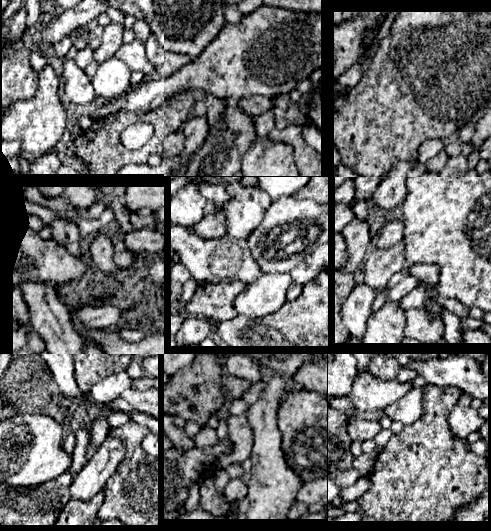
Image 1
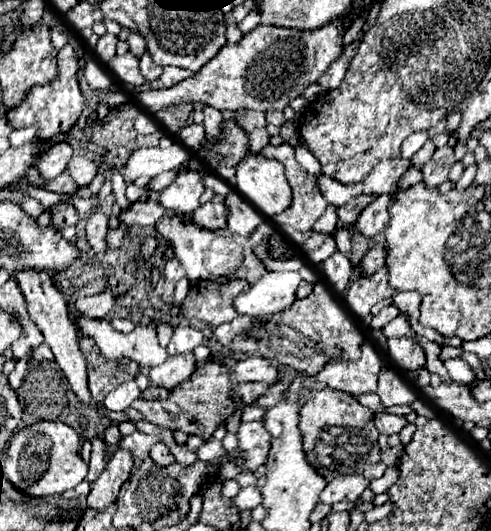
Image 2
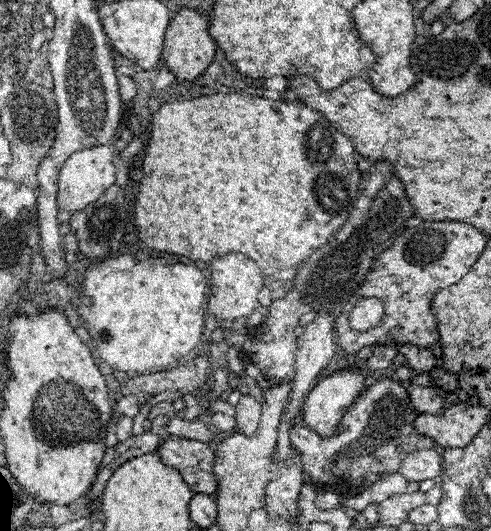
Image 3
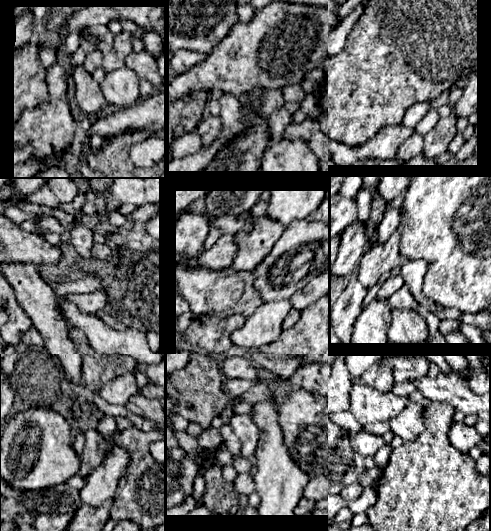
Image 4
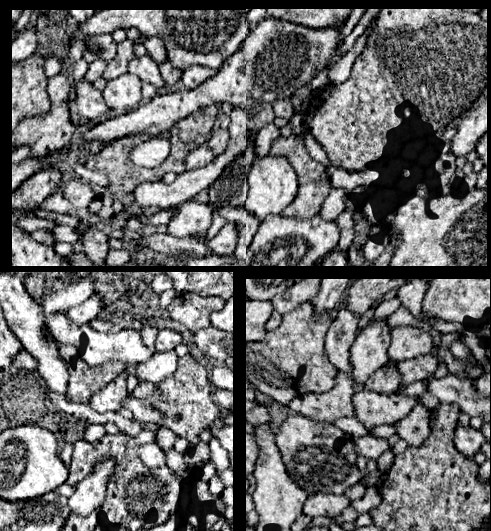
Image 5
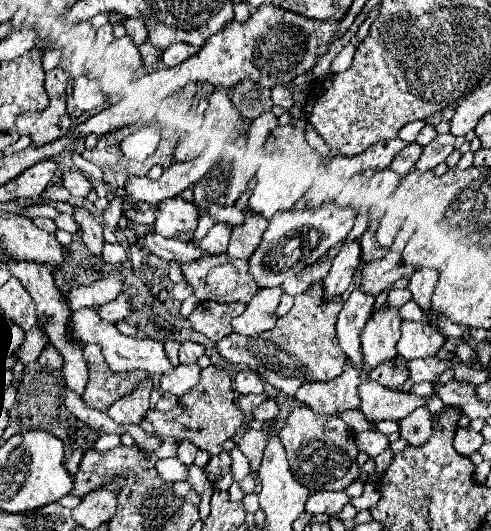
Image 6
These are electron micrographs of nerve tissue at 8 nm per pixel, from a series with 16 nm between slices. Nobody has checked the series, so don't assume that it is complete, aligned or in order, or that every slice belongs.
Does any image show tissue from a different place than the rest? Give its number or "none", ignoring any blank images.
3

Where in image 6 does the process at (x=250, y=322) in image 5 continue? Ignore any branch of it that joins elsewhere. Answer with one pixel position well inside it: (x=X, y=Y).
(x=261, y=316)

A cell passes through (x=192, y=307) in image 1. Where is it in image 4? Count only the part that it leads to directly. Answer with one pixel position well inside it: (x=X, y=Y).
(x=211, y=333)

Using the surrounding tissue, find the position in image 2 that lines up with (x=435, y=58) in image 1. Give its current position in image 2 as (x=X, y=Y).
(x=426, y=42)

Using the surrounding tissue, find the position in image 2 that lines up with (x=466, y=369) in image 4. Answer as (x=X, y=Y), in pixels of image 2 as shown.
(x=469, y=379)

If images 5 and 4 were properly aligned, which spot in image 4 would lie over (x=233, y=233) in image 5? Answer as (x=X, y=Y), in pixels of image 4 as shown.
(x=233, y=244)

